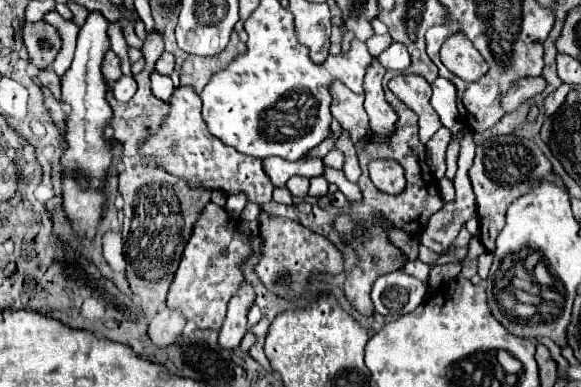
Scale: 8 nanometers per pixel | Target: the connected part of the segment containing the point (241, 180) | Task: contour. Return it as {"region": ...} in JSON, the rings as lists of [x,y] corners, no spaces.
{"region":[[[178,87],[174,91],[170,99],[170,113],[164,119],[162,133],[152,135],[140,151],[144,157],[156,159],[158,165],[166,171],[184,177],[194,187],[222,189],[226,195],[244,191],[248,199],[258,205],[272,201],[274,185],[270,177],[264,173],[262,161],[250,155],[242,155],[234,147],[226,147],[220,139],[216,139],[202,119],[200,97],[188,87]]]}

